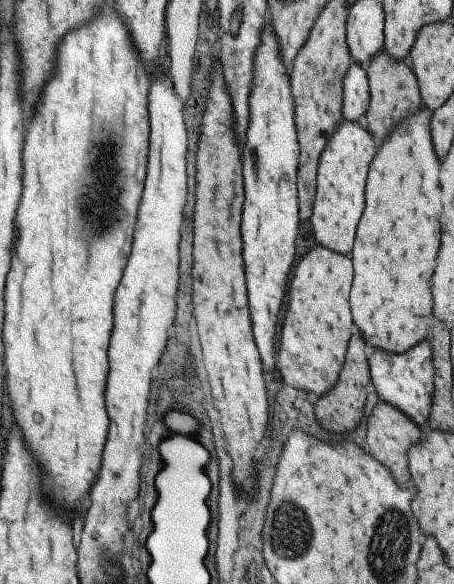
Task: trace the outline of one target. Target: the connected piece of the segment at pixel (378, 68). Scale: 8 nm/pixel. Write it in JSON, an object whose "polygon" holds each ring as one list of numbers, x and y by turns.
{"polygon":[[384,51,372,56,370,60,364,63,363,68,367,75,369,104,361,122,366,125,366,131,374,139,384,139,384,137,388,137,390,129,395,127,396,123,399,124,400,121,405,120,410,115,421,111,423,107,420,105,419,87,407,61,400,60,397,62]]}

